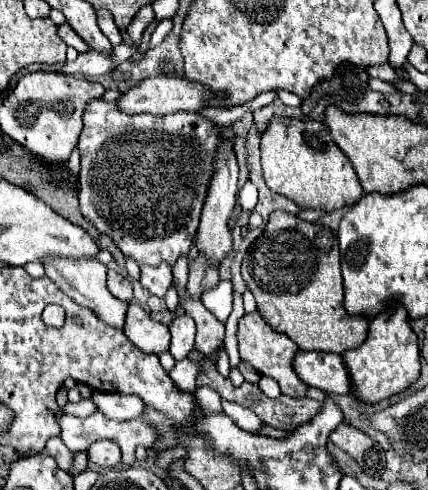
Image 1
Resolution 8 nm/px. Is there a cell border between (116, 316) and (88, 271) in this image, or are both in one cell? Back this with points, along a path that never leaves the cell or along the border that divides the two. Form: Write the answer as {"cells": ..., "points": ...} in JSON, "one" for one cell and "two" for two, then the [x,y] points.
{"cells":"one","points":[[98,293]]}

